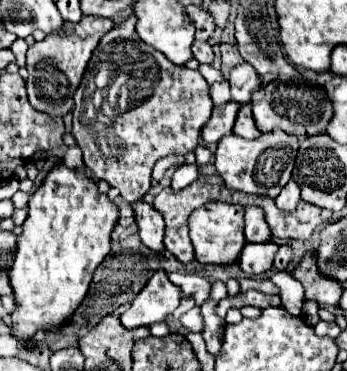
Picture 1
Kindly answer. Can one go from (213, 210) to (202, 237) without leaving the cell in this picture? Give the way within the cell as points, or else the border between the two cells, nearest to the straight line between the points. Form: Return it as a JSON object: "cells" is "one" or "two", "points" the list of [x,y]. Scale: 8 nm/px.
{"cells":"one","points":[[222,226]]}

